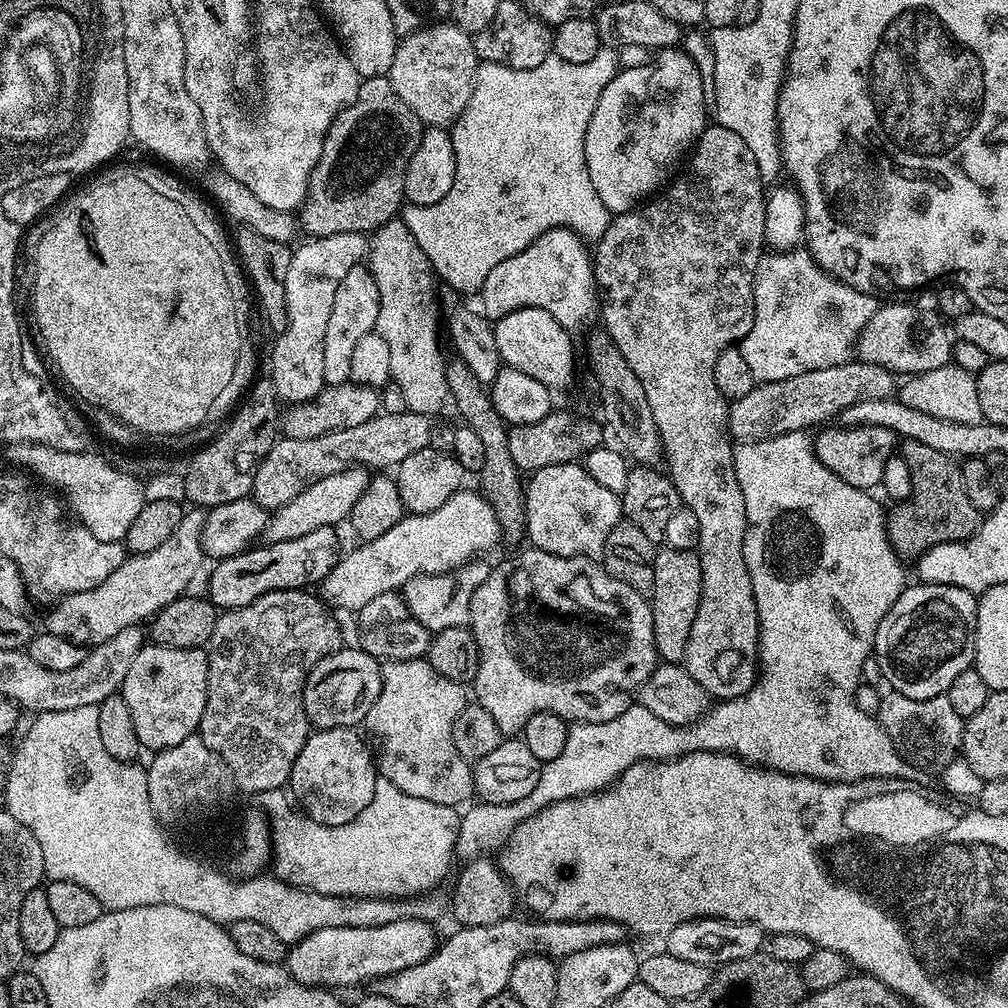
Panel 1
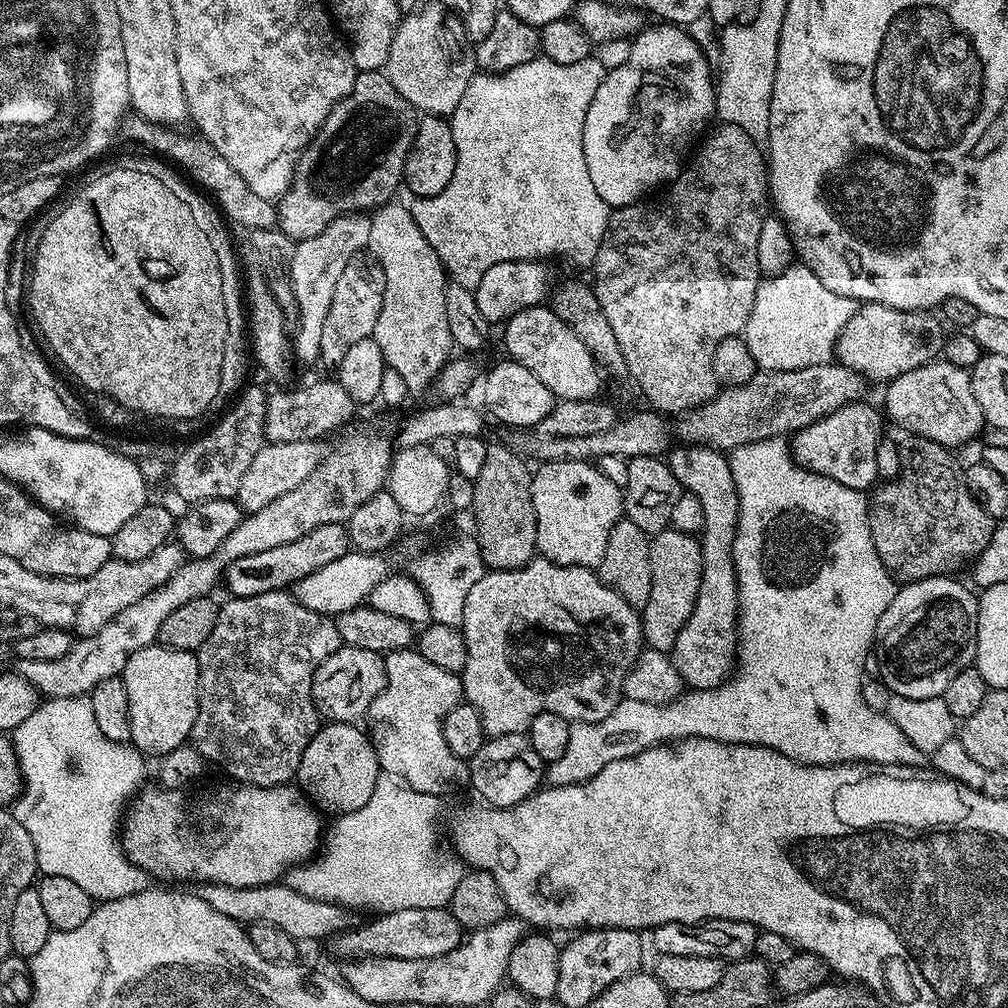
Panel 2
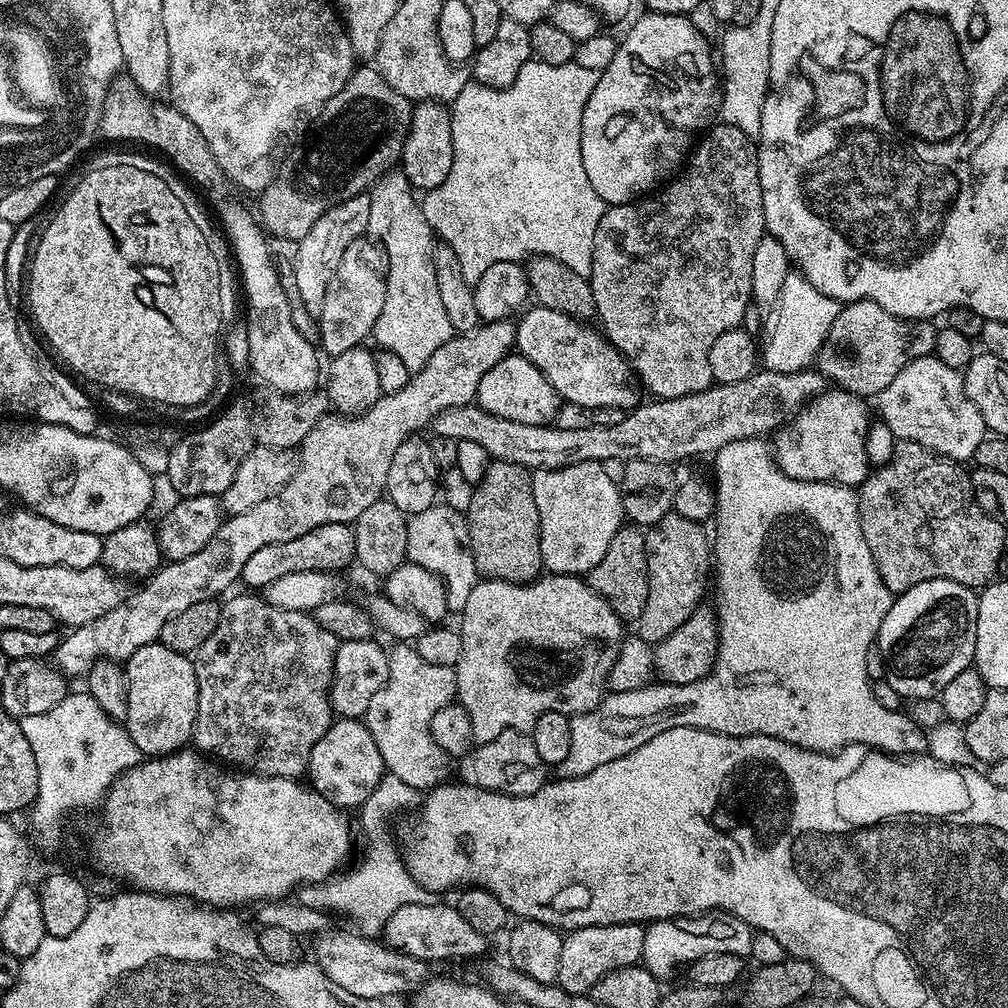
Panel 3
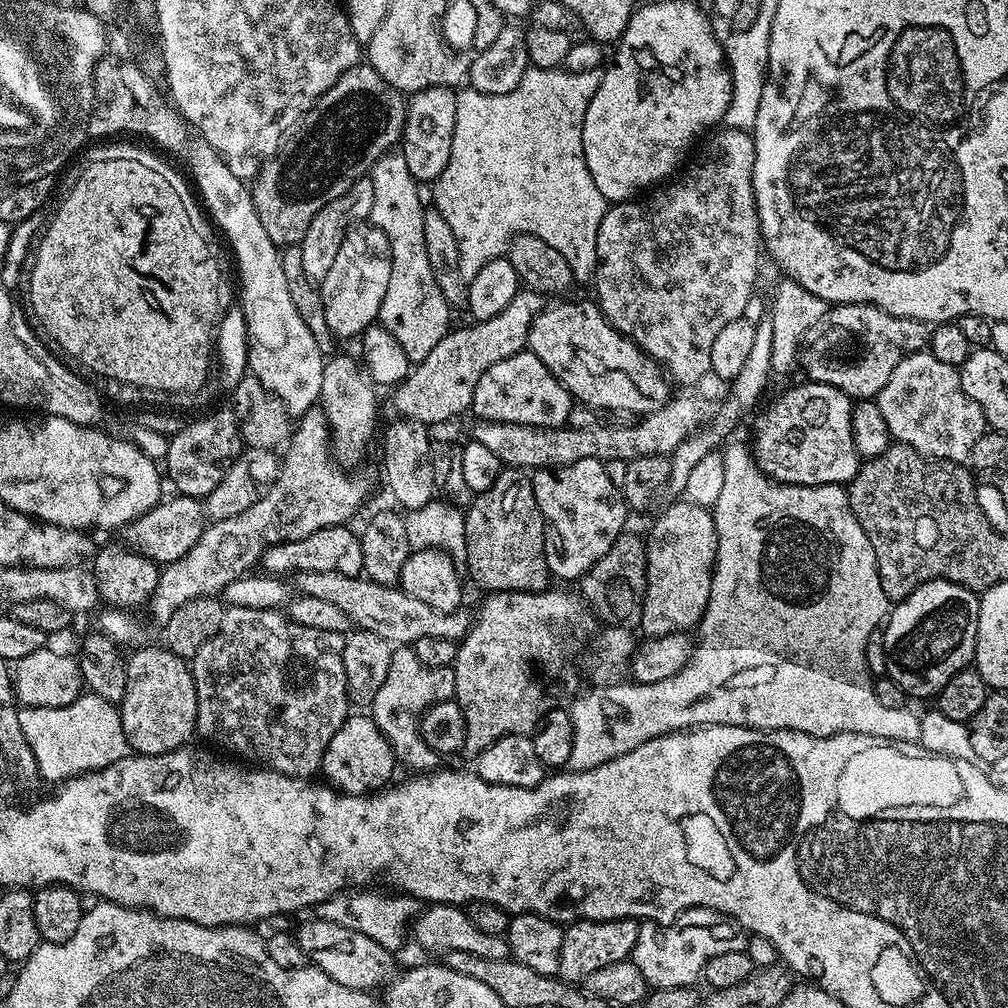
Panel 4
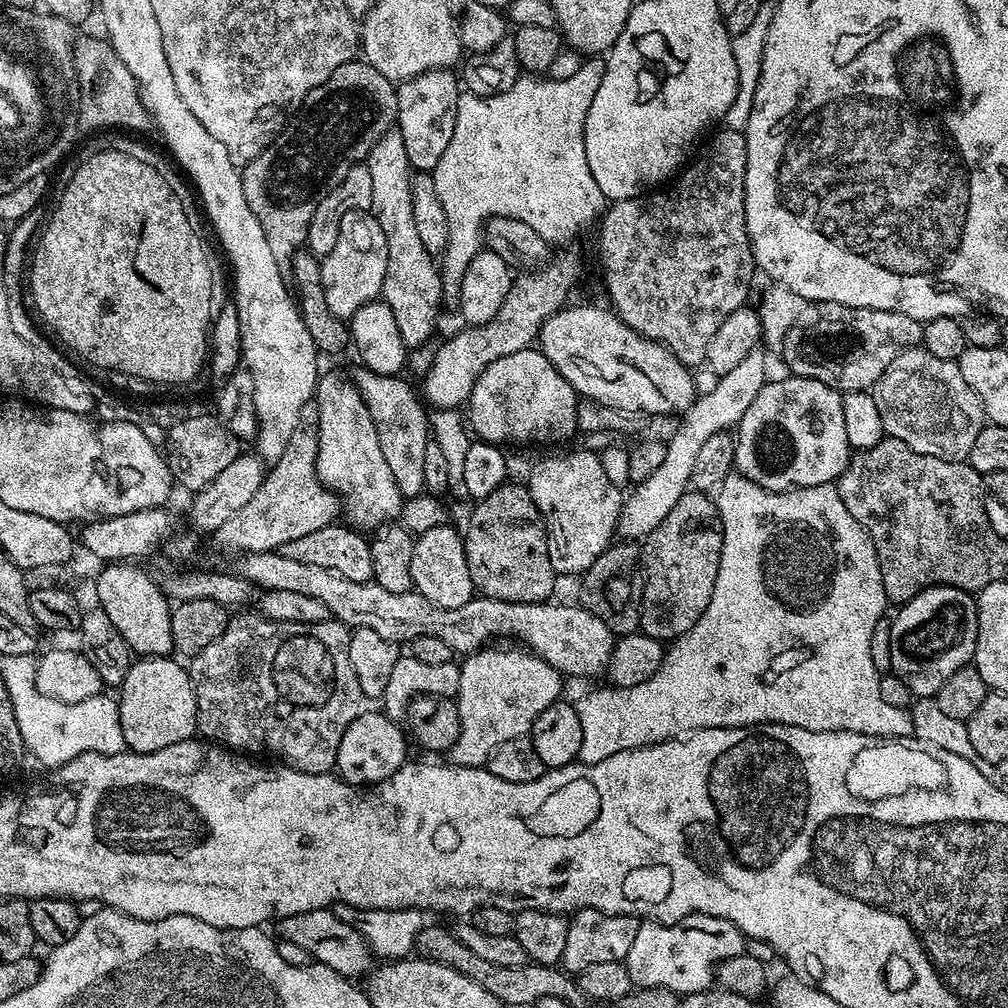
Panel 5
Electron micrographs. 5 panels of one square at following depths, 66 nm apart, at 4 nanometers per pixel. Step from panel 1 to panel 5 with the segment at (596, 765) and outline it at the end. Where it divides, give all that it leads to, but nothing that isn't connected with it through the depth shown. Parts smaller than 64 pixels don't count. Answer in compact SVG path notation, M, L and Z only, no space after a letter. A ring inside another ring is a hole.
M733 474L721 482L714 499L716 509L720 512L724 541L722 558L718 562L718 578L714 582L714 594L710 594L710 606L706 606L702 618L698 618L696 625L686 635L671 641L670 647L665 651L662 666L658 666L658 670L649 680L633 688L596 688L578 700L576 709L578 719L582 721L579 763L597 764L602 762L602 758L610 758L610 754L645 748L651 744L660 744L664 740L674 740L697 732L700 728L746 728L758 724L785 724L815 732L857 732L891 740L911 737L911 711L898 706L886 706L886 701L878 694L878 682L882 673L876 668L876 660L870 658L870 638L874 634L874 626L878 626L878 622L885 619L884 607L889 607L890 601L882 586L882 570L878 566L874 542L869 538L867 530L854 518L854 514L846 510L846 502L842 502L839 487L823 484L809 488L791 488L788 492L771 492L742 475Z

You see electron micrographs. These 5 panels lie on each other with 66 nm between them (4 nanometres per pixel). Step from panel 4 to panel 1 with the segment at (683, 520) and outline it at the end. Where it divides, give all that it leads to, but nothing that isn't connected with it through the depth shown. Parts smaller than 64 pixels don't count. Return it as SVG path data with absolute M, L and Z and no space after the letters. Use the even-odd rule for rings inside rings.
M664 546L653 555L654 582L650 593L654 646L657 657L666 664L680 664L686 650L686 638L690 626L694 626L694 614L698 614L698 602L702 594L702 566L695 551L674 550Z

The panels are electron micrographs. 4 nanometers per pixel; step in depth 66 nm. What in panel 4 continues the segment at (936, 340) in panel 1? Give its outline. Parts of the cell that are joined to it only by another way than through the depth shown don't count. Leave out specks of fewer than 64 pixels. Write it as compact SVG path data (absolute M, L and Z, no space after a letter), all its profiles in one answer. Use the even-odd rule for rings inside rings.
M834 304L825 311L824 319L803 345L798 364L804 367L808 375L805 377L813 384L834 386L842 390L842 394L852 397L853 401L871 400L882 390L882 386L886 386L890 374L894 374L894 366L898 366L902 358L927 349L929 335L929 325L922 320L895 316L872 304Z

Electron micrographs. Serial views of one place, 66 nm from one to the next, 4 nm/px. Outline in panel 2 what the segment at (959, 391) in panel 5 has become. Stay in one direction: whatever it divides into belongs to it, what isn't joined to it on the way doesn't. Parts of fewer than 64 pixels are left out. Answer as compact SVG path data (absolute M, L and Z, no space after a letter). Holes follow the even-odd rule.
M937 358L931 364L918 366L918 370L906 370L906 374L887 381L885 388L888 389L884 392L883 411L889 421L892 419L898 427L905 428L905 433L955 450L959 444L968 444L980 431L985 431L982 406L978 406L978 398L974 398L972 373L967 368Z

